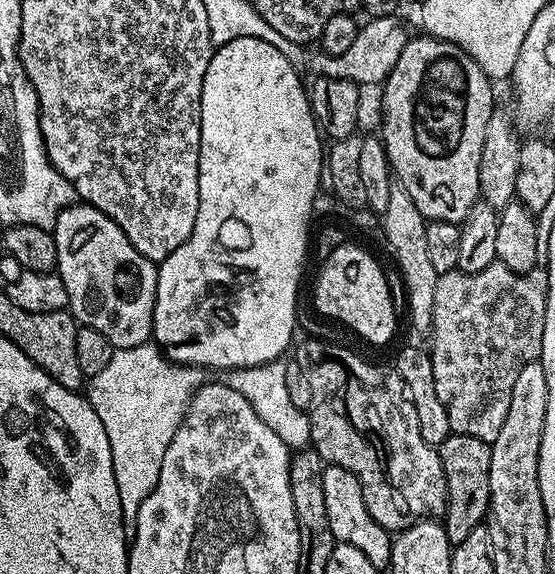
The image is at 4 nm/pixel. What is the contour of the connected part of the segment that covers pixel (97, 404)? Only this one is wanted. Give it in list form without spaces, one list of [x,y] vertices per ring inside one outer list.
[[[152,341],[139,344],[135,348],[114,349],[111,360],[103,372],[88,379],[87,397],[91,408],[103,420],[103,429],[107,431],[107,440],[111,440],[111,460],[115,472],[115,484],[119,488],[119,504],[126,523],[136,523],[137,513],[147,500],[147,496],[155,488],[159,480],[159,472],[163,468],[163,456],[184,420],[189,410],[189,403],[193,401],[193,393],[205,385],[207,374],[199,366],[180,366],[166,358],[161,347]]]

